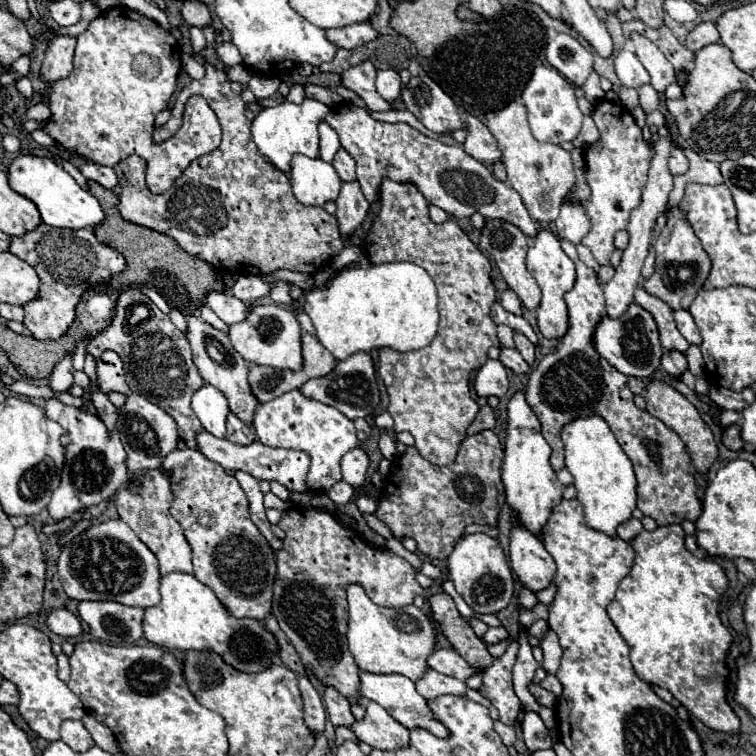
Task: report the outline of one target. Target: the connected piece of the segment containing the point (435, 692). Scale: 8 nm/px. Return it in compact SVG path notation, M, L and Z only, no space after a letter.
M428 669L426 675L420 681L416 681L416 689L424 699L434 699L434 697L448 695L448 693L464 697L468 687L464 681L460 681L456 677L448 677L448 675L434 671L434 669Z

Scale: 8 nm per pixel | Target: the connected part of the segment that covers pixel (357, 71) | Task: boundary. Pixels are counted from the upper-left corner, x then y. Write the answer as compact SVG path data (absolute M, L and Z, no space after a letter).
M364 61L356 67L350 67L348 71L342 73L342 85L352 89L354 93L358 93L372 111L390 111L390 109L394 109L390 101L380 97L380 93L376 91L374 81L376 81L376 67L370 61Z

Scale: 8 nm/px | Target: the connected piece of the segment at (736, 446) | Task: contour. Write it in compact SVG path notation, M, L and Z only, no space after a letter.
M730 425L724 429L724 435L722 435L722 441L728 449L732 451L740 451L744 447L744 441L740 437L740 425Z

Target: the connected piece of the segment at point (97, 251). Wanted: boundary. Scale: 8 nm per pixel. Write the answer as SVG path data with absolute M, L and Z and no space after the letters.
M42 223L36 231L30 231L28 235L12 237L10 253L32 265L42 281L42 287L46 287L36 299L24 305L24 325L34 339L60 339L62 335L66 335L74 321L76 305L82 295L98 283L108 283L112 275L124 271L126 267L124 257L116 249L102 245L96 239L94 229L90 227L72 231L48 227Z

